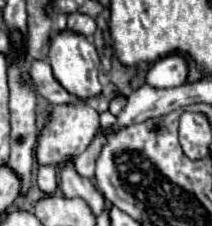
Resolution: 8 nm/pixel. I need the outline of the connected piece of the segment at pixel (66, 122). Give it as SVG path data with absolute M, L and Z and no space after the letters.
M78 102L78 104L62 104L62 106L54 106L46 126L40 130L38 134L38 146L36 146L36 160L40 166L64 166L70 160L74 160L78 154L82 154L88 144L92 144L92 138L100 132L100 124L98 124L98 114L94 116L88 108L84 108L88 104Z

